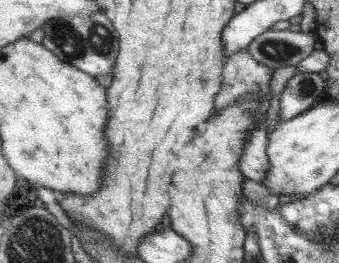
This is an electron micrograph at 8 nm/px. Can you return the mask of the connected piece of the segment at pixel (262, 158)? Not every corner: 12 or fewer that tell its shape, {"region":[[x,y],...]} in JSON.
{"region":[[264,127],[245,140],[240,173],[261,183],[269,170]]}

